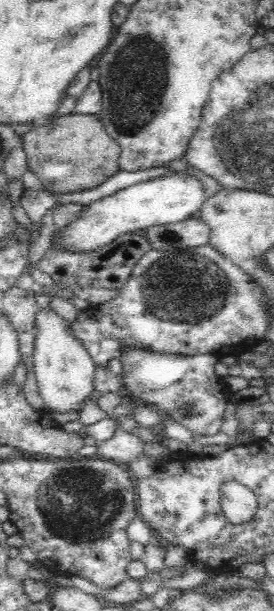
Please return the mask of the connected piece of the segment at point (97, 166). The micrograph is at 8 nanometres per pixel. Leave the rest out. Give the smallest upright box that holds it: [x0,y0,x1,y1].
[21,111,121,194]

